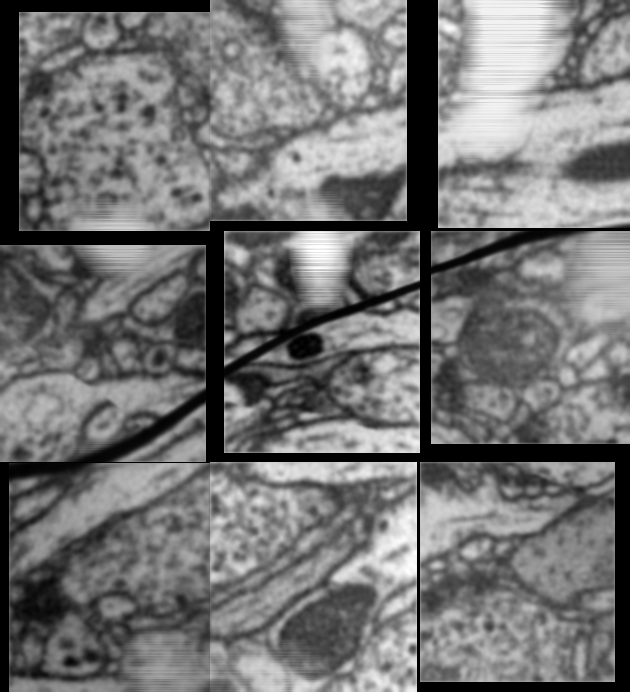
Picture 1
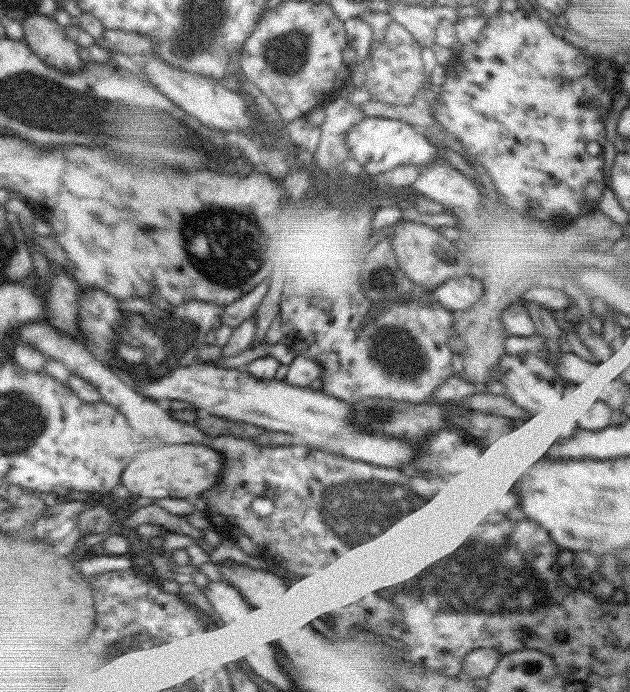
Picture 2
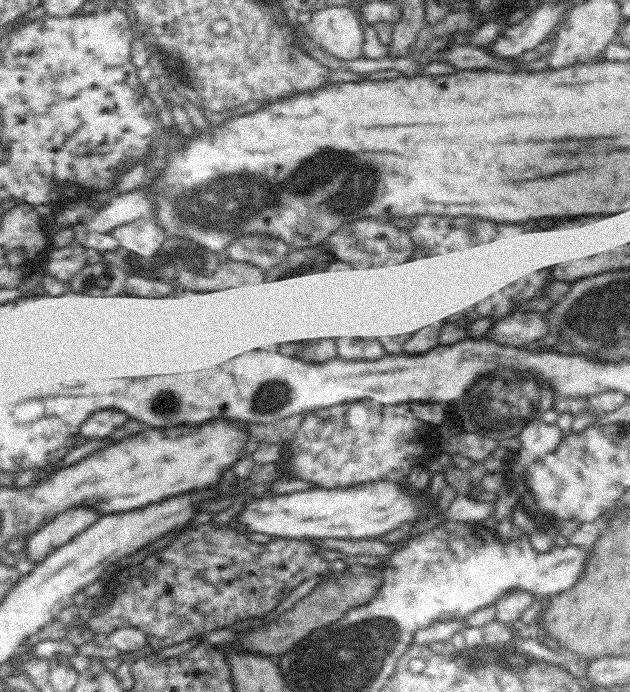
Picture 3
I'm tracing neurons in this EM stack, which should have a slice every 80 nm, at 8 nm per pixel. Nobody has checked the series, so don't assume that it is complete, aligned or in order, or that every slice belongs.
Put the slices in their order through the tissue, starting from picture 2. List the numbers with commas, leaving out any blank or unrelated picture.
2, 1, 3

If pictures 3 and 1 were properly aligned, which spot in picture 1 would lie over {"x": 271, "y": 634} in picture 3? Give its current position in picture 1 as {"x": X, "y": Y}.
{"x": 262, "y": 604}

